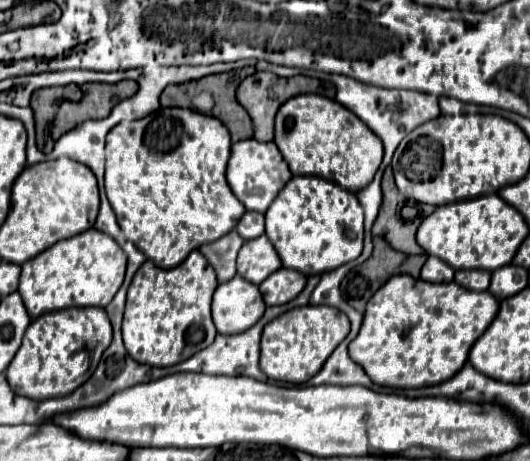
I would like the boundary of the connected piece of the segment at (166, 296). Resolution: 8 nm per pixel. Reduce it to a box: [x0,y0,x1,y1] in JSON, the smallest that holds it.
[123,250,217,366]

